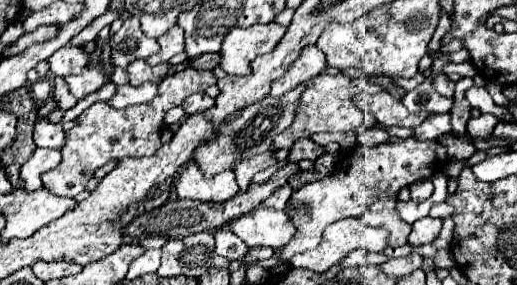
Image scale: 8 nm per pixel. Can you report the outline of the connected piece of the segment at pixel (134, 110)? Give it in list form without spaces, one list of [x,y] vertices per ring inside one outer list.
[[[183,69],[175,75],[165,77],[159,83],[157,95],[153,101],[143,105],[133,105],[125,109],[113,109],[107,103],[93,103],[87,107],[75,121],[77,127],[67,131],[67,143],[61,149],[63,159],[61,163],[47,171],[43,175],[43,185],[53,195],[63,197],[75,197],[79,191],[85,189],[87,181],[93,177],[95,169],[103,167],[109,161],[121,161],[127,157],[149,157],[153,155],[163,143],[161,143],[161,131],[163,131],[163,117],[171,107],[177,107],[185,101],[185,97],[193,93],[203,93],[209,85],[215,85],[217,79],[211,71],[203,69]]]

